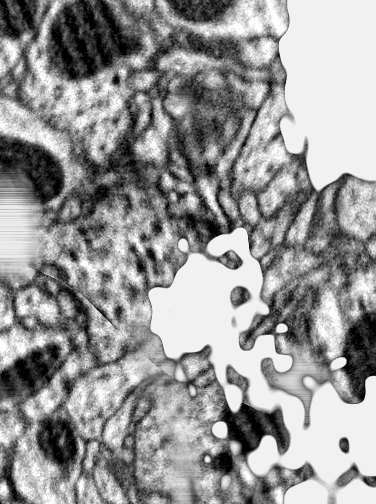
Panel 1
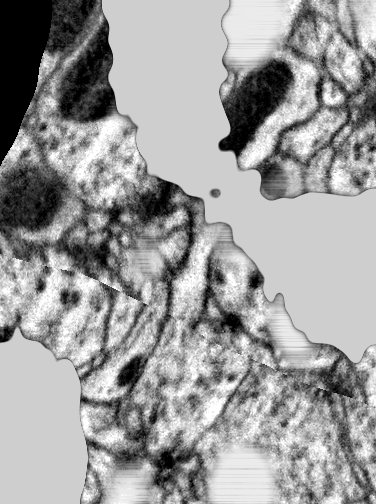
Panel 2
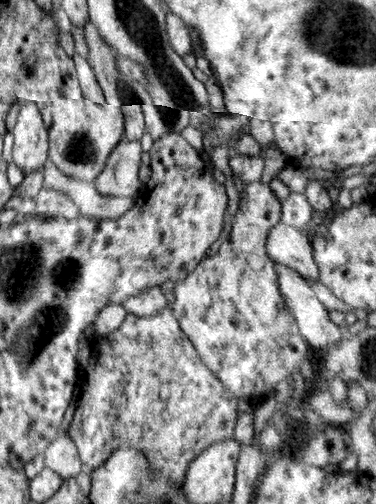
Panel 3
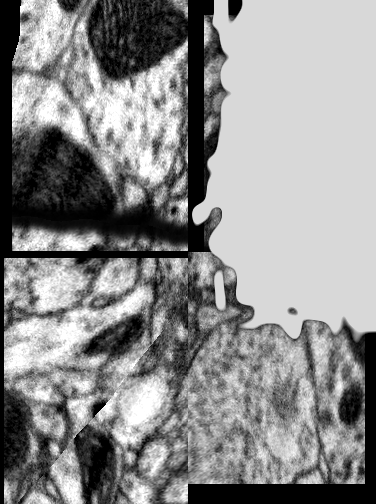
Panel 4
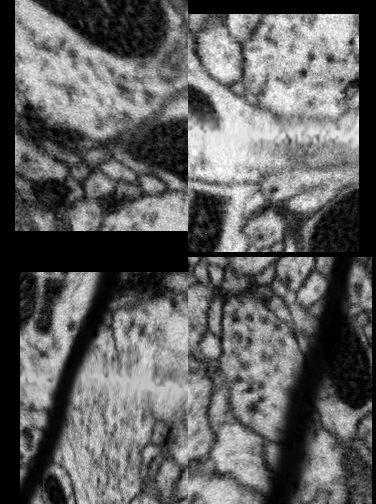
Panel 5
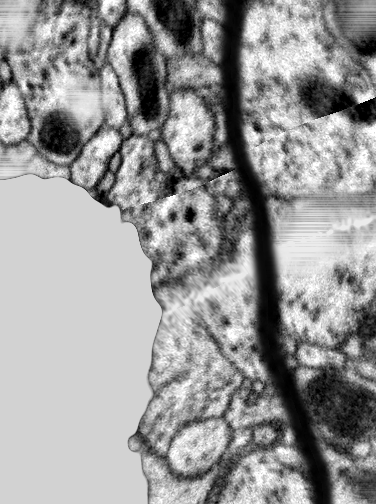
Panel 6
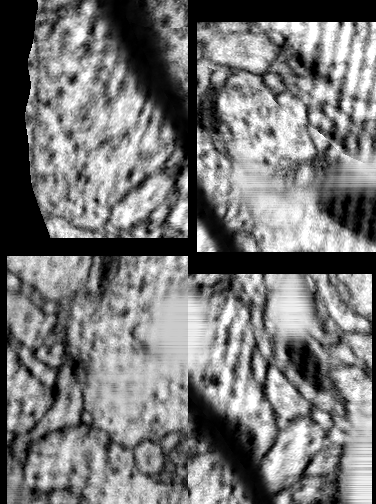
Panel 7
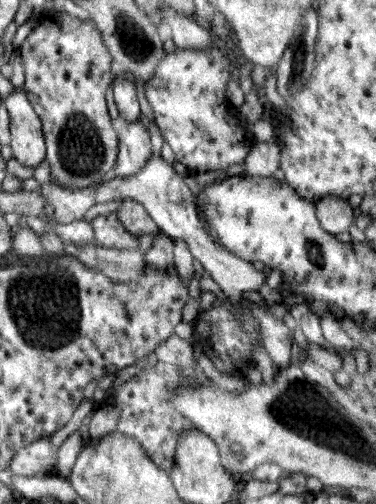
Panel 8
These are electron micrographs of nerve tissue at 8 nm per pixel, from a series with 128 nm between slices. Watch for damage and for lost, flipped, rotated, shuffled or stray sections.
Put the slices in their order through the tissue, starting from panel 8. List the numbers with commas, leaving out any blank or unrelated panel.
8, 7, 6, 3, 2, 5, 4, 1

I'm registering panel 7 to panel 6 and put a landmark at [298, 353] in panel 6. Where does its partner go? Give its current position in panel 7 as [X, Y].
[348, 114]

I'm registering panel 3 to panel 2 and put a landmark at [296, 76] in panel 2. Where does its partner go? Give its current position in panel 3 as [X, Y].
[107, 2]

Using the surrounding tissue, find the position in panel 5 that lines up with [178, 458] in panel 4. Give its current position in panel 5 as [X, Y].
[143, 456]

